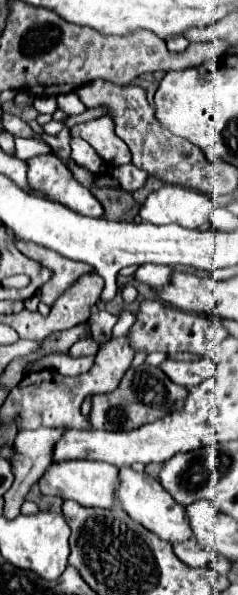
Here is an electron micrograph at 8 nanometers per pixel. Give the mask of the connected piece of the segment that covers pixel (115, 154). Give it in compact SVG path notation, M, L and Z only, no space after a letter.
M103 116L97 120L89 120L83 124L75 124L71 128L71 136L79 136L89 142L97 154L111 166L121 166L131 162L131 154L127 144L115 134L115 122L111 116Z

